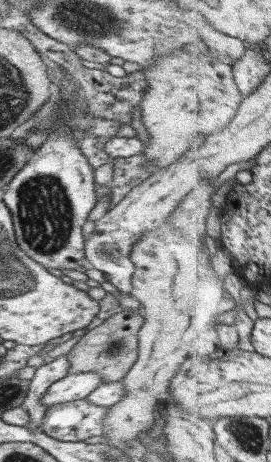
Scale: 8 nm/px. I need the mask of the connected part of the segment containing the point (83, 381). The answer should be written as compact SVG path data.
M97 372L74 373L55 381L41 395L41 404L45 407L87 397L93 389L102 384Z

